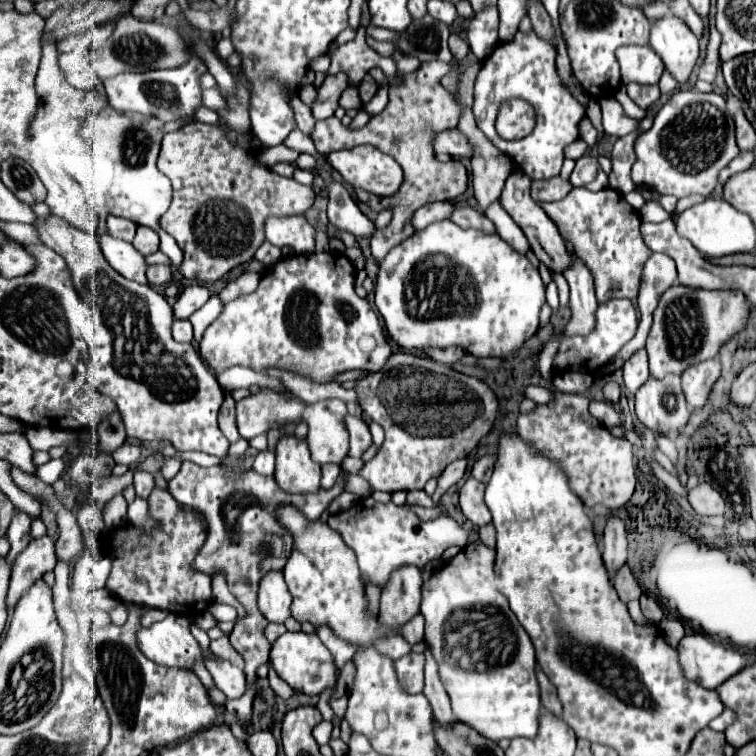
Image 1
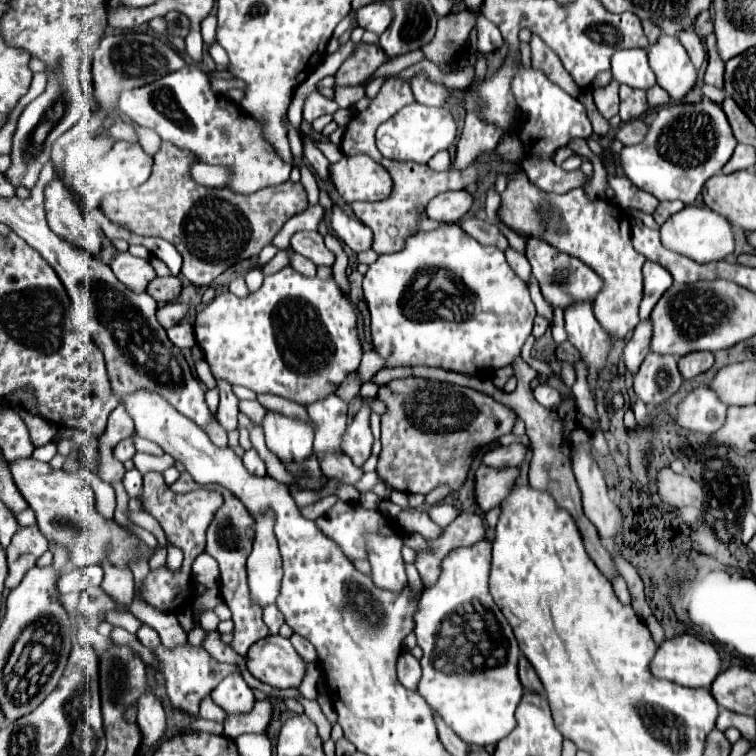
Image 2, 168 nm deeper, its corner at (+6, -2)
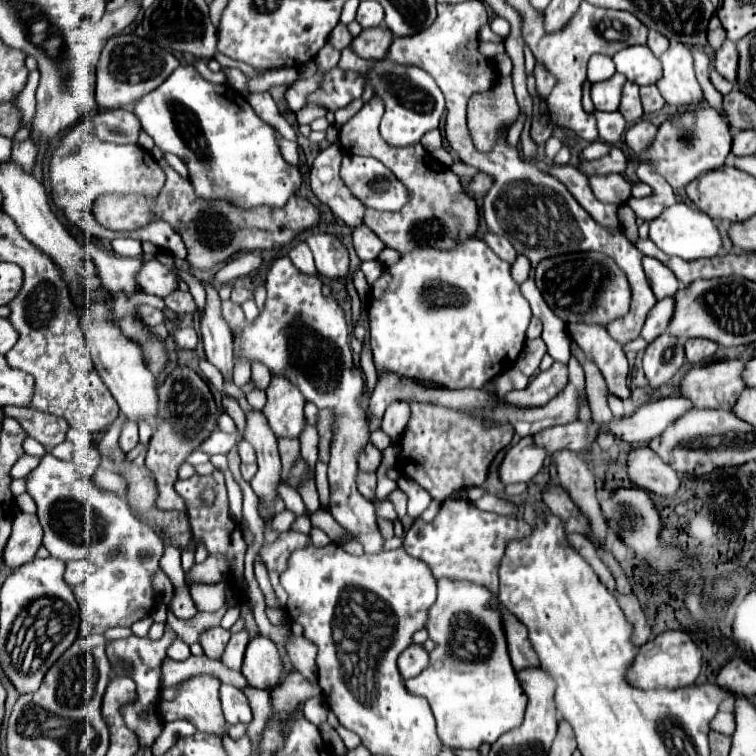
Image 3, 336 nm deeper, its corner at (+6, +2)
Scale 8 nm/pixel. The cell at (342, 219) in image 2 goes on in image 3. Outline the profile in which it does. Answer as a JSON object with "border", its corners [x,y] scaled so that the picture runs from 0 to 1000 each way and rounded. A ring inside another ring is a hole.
{"border":[[[484,299],[468,302],[466,307],[468,315],[468,328],[471,336],[476,339],[476,344],[497,344],[503,339],[503,333],[511,328],[508,320],[503,320],[503,315],[497,315],[497,310],[492,310],[492,304],[487,304]]]}

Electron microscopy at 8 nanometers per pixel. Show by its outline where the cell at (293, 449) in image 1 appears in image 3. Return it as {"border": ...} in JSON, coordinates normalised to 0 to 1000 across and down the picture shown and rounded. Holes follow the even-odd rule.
{"border":[[[360,497],[354,513],[349,550],[368,579],[394,579],[402,566],[402,524],[376,497]]]}

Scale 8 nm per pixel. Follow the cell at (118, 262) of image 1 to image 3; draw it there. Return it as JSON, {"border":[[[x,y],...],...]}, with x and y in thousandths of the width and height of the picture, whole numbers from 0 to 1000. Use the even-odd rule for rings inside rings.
{"border":[[[206,341],[193,344],[185,362],[183,362],[183,376],[193,389],[204,389],[209,394],[220,394],[222,389],[235,384],[235,362],[225,354],[220,354],[214,347]]]}

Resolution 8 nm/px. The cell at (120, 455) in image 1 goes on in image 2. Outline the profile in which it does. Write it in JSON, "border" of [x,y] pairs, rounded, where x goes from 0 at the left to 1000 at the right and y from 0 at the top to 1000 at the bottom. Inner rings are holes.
{"border":[[[169,579],[169,582],[161,582],[161,585],[151,593],[151,606],[159,608],[159,611],[164,611],[164,608],[175,606],[177,598],[180,598],[180,595],[177,595],[177,590],[175,590],[175,582]]]}

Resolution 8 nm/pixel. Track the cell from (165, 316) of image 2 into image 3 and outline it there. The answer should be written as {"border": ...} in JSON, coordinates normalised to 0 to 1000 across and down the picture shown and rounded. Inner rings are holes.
{"border":[[[185,405],[180,418],[183,418],[183,423],[193,426],[193,431],[209,431],[217,426],[217,415],[201,405]]]}

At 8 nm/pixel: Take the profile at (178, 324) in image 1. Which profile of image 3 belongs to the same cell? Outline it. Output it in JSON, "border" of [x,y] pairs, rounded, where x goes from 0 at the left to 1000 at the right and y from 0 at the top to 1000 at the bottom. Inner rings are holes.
{"border":[[[233,434],[228,439],[228,444],[233,447],[233,455],[238,460],[249,460],[249,463],[257,463],[262,458],[262,442],[257,434]]]}

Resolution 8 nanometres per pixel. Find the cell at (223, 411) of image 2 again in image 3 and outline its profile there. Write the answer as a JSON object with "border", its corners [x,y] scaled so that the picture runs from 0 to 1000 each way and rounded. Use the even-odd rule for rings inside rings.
{"border":[[[267,373],[272,384],[272,405],[265,418],[265,444],[267,444],[267,458],[270,458],[270,471],[278,476],[294,495],[307,497],[307,442],[304,434],[291,415],[291,394],[288,384],[280,373]]]}

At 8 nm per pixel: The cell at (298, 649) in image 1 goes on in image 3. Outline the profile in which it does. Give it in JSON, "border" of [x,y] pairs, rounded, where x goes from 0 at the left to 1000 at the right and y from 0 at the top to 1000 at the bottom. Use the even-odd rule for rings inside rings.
{"border":[[[336,841],[333,849],[328,849],[317,889],[333,910],[362,910],[373,894],[373,876],[362,849],[352,841]]]}

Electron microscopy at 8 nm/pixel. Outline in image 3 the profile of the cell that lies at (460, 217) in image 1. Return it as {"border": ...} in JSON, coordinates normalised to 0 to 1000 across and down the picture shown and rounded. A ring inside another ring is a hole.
{"border":[[[646,307],[646,310],[640,312],[640,320],[643,320],[643,323],[656,333],[656,339],[661,339],[667,347],[680,349],[680,344],[683,344],[683,331],[680,331],[680,325],[677,325],[669,315],[661,315],[661,312]]]}

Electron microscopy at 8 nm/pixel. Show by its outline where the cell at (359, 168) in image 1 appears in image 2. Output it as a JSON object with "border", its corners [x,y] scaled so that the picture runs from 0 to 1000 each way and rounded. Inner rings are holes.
{"border":[[[487,204],[452,206],[447,214],[437,217],[437,235],[460,270],[468,265],[500,267],[513,262],[519,254],[513,225]]]}

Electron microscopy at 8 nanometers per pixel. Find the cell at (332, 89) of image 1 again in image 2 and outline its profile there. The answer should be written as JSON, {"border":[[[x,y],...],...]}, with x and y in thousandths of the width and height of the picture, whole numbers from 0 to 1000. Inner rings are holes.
{"border":[[[476,56],[471,69],[447,90],[442,114],[474,114],[484,108],[508,82],[511,71],[503,66],[503,61]]]}

